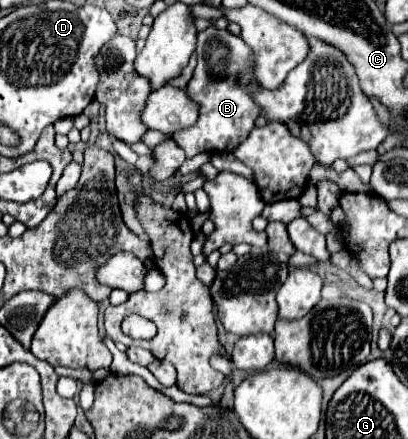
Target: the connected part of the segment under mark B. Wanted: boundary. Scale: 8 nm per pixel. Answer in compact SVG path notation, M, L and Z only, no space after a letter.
M209 27L197 35L197 67L191 81L187 83L187 95L199 105L197 123L173 133L171 137L185 151L187 159L199 153L233 153L255 127L255 119L263 113L253 101L257 89L255 83L241 85L239 77L247 69L251 49L237 35L231 35L227 29L219 31Z

